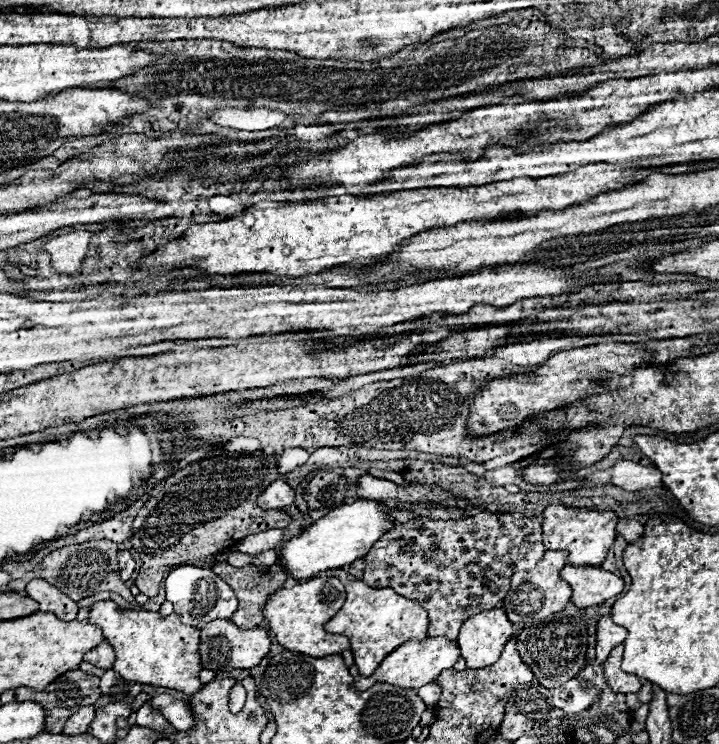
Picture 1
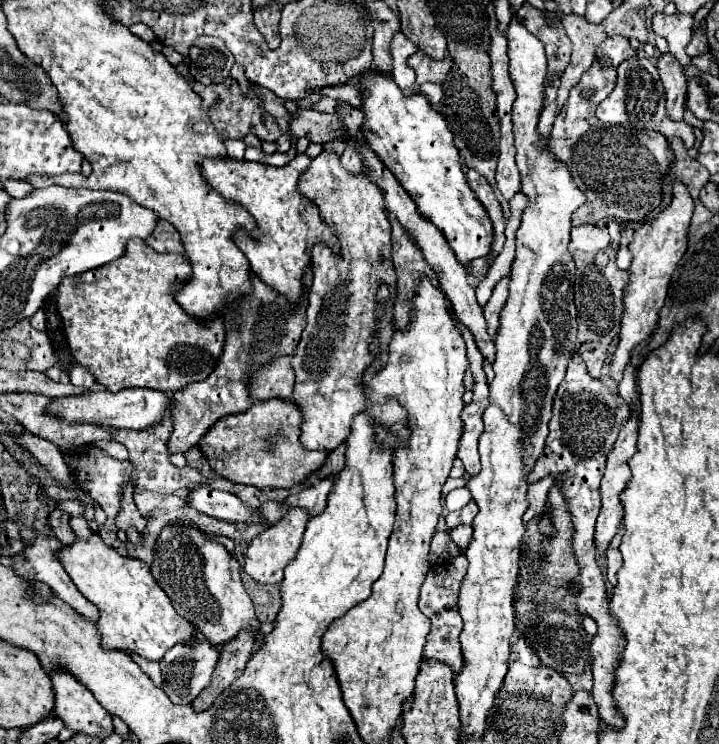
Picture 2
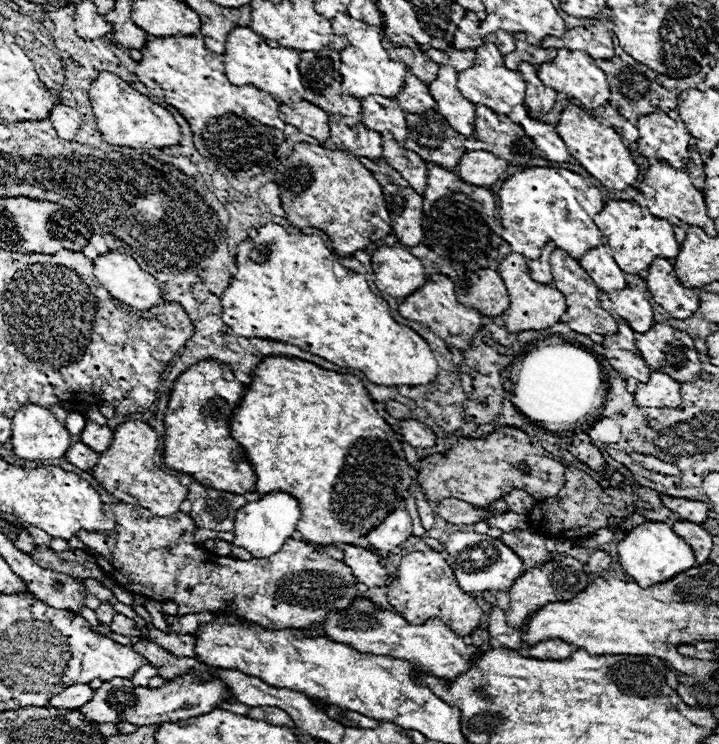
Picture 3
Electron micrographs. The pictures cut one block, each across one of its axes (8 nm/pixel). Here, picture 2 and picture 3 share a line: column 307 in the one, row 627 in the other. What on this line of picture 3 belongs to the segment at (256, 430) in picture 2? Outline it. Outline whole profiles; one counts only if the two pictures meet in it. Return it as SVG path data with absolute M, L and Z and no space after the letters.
M436 550L410 552L402 558L398 566L398 576L386 586L388 604L410 624L424 624L430 618L442 620L448 628L458 636L470 636L476 628L480 628L484 620L484 612L480 610L476 598L468 596L460 590L452 568L444 560L444 556Z

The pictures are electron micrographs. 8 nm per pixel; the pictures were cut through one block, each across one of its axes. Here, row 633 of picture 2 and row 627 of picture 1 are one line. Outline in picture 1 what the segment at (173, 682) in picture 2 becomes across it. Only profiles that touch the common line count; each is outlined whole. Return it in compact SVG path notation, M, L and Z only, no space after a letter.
M180 564L170 570L166 576L166 600L174 604L176 612L180 612L180 620L194 628L202 628L216 618L232 618L238 606L234 590L218 574L214 574L210 568L192 564Z

